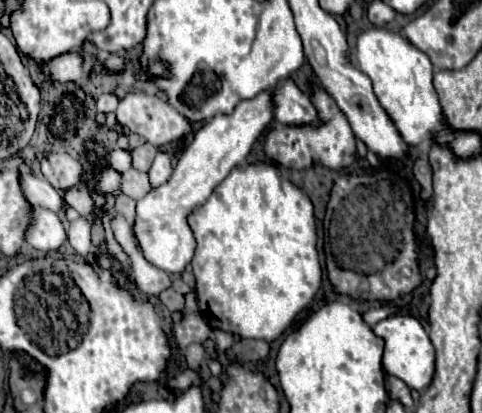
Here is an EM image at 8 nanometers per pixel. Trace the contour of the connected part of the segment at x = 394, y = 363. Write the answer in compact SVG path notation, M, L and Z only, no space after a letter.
M398 314L396 317L382 319L380 323L376 323L374 333L386 341L384 359L382 359L384 371L388 375L402 379L410 389L416 389L416 391L426 389L434 375L434 347L428 339L428 333L420 325L420 321L414 319L412 315Z

